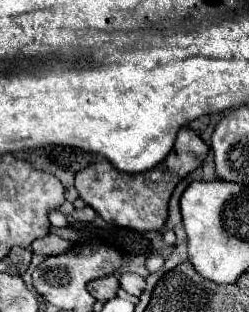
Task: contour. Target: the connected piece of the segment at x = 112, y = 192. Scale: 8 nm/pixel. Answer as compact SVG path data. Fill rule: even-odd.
M181 127L171 153L165 157L165 161L147 173L121 173L107 159L103 159L77 171L75 187L79 197L91 205L107 223L135 231L159 231L167 221L167 205L175 185L205 161L207 151L209 147L195 135L195 131Z

